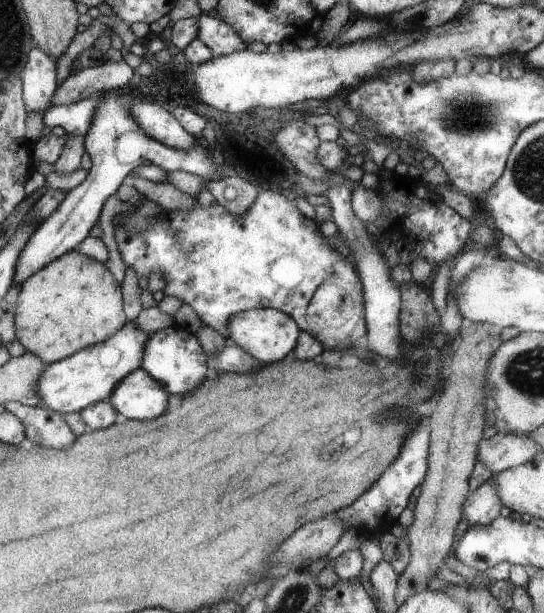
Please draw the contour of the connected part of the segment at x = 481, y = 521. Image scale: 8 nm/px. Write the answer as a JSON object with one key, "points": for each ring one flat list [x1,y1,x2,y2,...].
{"points":[[491,475,478,487,471,491,463,506,469,526,482,525,492,522,501,515,503,507,497,491,497,484]]}

